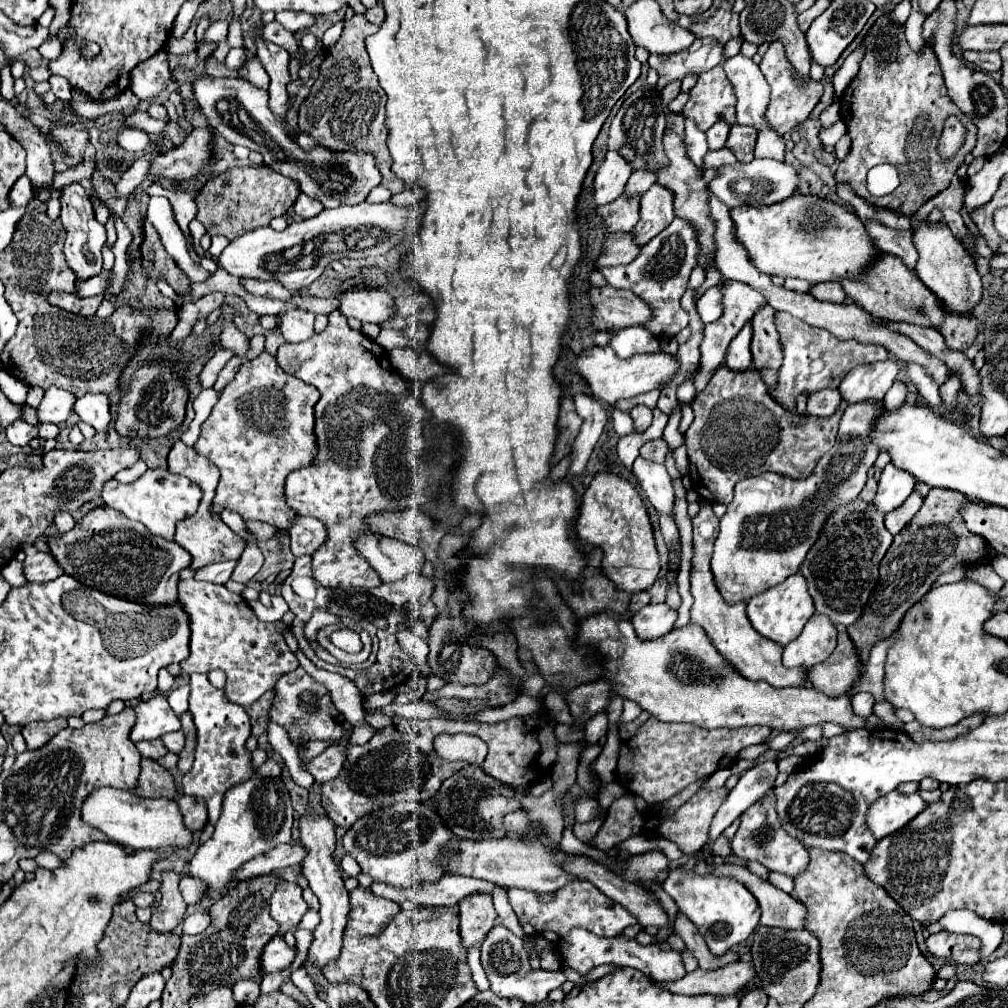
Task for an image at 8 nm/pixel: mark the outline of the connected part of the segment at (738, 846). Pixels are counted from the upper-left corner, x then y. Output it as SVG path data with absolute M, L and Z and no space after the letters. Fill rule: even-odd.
M769 791L759 803L749 807L741 815L741 825L731 841L731 851L733 851L733 855L737 855L741 859L755 859L755 861L763 863L769 871L779 871L779 873L785 873L789 877L795 877L797 873L801 873L809 863L807 849L799 843L799 839L791 837L783 829L779 817L777 817L773 791Z

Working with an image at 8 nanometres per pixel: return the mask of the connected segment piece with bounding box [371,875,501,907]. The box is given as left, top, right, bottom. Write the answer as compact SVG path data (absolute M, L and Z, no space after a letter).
M445 875L433 885L411 887L411 889L397 889L397 887L389 887L387 883L373 883L371 885L371 891L377 897L383 897L383 899L389 899L395 903L415 901L423 907L425 905L427 907L453 907L469 895L475 895L475 893L493 895L497 889L501 889L501 887L491 881L463 877L463 875Z

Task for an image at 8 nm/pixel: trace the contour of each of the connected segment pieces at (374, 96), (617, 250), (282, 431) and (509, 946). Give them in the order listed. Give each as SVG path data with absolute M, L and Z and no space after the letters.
M355 15L353 19L345 21L341 39L327 49L325 61L319 67L319 77L299 109L299 131L311 135L317 145L331 151L369 151L375 157L377 169L381 171L381 185L387 187L391 193L401 193L405 185L391 171L389 151L385 147L385 91L381 91L377 77L373 75L363 43L365 37L375 33L377 29L379 27L369 23L363 15Z
M607 233L603 239L603 251L605 253L595 261L599 269L631 263L641 253L641 247L637 245L633 233Z
M267 351L245 361L235 379L223 389L209 419L201 425L195 451L221 471L213 511L229 507L245 521L267 521L283 531L289 529L295 511L285 503L285 477L289 471L311 463L313 451L313 405L319 391L291 375L285 375Z
M495 925L483 945L481 945L481 965L487 973L487 979L491 981L491 991L499 997L505 997L505 999L521 999L525 1005L536 1005L543 1003L549 995L549 991L561 987L567 979L561 971L535 971L531 969L529 965L529 955L527 951L523 949L523 939L519 939L517 935L513 935L509 929L501 927L501 925Z

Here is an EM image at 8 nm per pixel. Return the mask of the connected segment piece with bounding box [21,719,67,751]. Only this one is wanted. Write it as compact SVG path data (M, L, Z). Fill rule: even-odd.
M55 719L55 721L35 721L23 727L21 735L27 741L27 749L41 749L51 737L55 737L61 729L67 727L67 719Z

